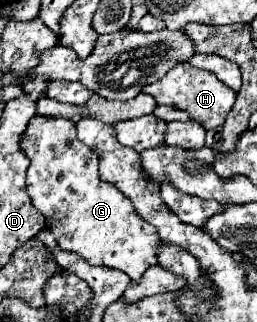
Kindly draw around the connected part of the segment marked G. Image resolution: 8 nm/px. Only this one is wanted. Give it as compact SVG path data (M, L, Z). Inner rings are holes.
M34 116L20 138L20 150L30 158L26 190L32 198L32 204L46 216L46 228L54 234L58 248L76 252L90 264L104 264L110 268L124 270L134 282L148 270L148 266L158 264L160 252L160 238L156 228L144 222L132 202L112 184L100 180L98 176L98 158L96 154L76 138L76 124L68 118L48 118L48 116Z

